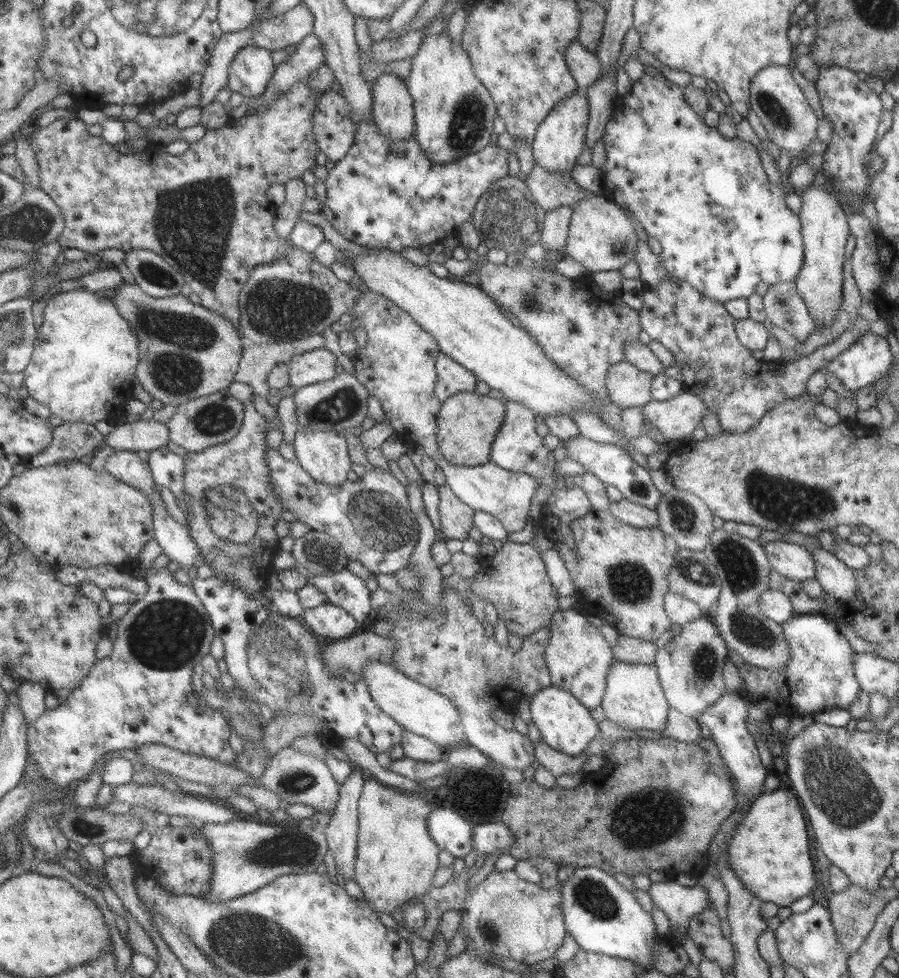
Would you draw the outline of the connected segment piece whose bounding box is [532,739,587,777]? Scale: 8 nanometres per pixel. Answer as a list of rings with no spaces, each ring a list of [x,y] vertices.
[[[541,739],[532,742],[534,748],[534,760],[543,768],[546,768],[554,777],[562,774],[573,775],[579,770],[582,771],[581,765],[586,760],[587,753],[581,753],[577,756],[569,756],[564,752],[551,748]]]

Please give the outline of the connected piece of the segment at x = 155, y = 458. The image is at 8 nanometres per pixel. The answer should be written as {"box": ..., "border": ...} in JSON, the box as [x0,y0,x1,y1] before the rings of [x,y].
{"box":[146,446,184,501],"border":[[[166,446],[149,452],[146,462],[151,478],[156,486],[167,488],[173,493],[175,501],[184,501],[183,494],[183,458],[170,452]]]}

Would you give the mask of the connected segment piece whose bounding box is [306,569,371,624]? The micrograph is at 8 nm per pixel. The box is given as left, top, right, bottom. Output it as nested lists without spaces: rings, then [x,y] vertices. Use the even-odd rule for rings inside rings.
[[[349,570],[333,572],[327,576],[312,575],[306,579],[307,585],[315,587],[325,595],[326,602],[345,610],[359,624],[369,614],[370,593],[365,587],[365,581],[351,574]]]

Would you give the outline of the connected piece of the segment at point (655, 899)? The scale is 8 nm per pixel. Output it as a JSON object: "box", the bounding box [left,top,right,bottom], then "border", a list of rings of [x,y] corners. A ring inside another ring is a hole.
{"box":[647,879,710,944],"border":[[[665,879],[663,882],[651,883],[647,892],[653,907],[663,912],[669,921],[668,936],[674,938],[678,944],[679,940],[674,936],[676,931],[684,937],[691,917],[707,909],[710,904],[707,890],[698,883],[688,887]]]}

